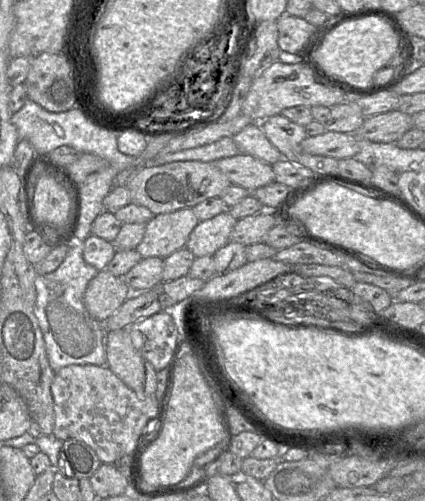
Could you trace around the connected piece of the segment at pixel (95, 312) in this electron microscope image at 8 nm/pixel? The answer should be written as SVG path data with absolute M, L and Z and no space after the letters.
M101 270L87 285L84 305L92 318L105 322L131 295L122 277Z

